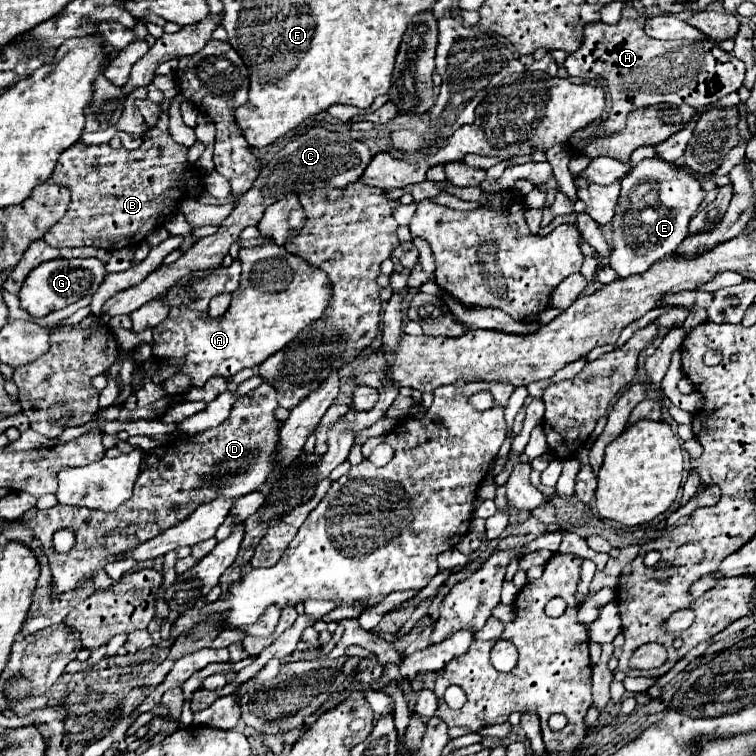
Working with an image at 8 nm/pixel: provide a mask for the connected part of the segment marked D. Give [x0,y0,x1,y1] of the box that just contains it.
[29,382,279,594]

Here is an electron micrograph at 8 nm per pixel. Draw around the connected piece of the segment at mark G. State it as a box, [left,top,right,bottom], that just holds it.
[19,258,105,318]

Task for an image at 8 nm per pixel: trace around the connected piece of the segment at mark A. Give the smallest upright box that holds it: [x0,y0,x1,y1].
[153,242,331,388]

